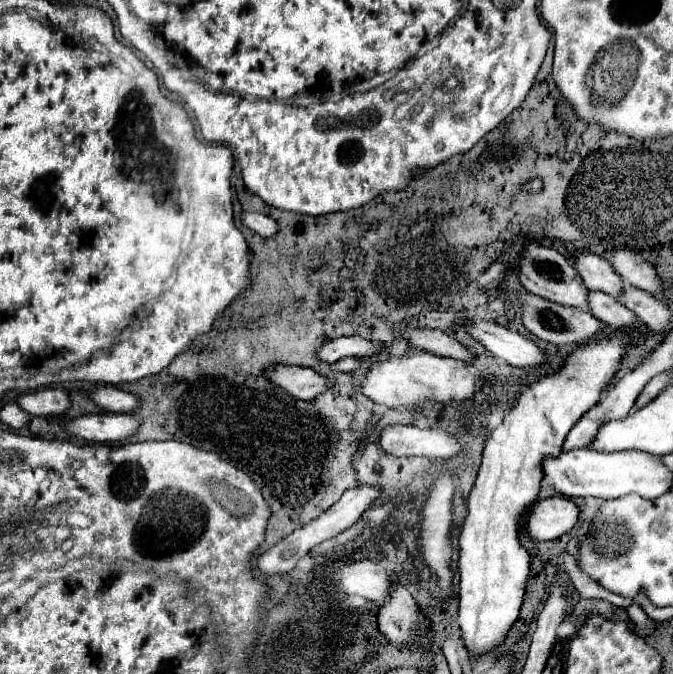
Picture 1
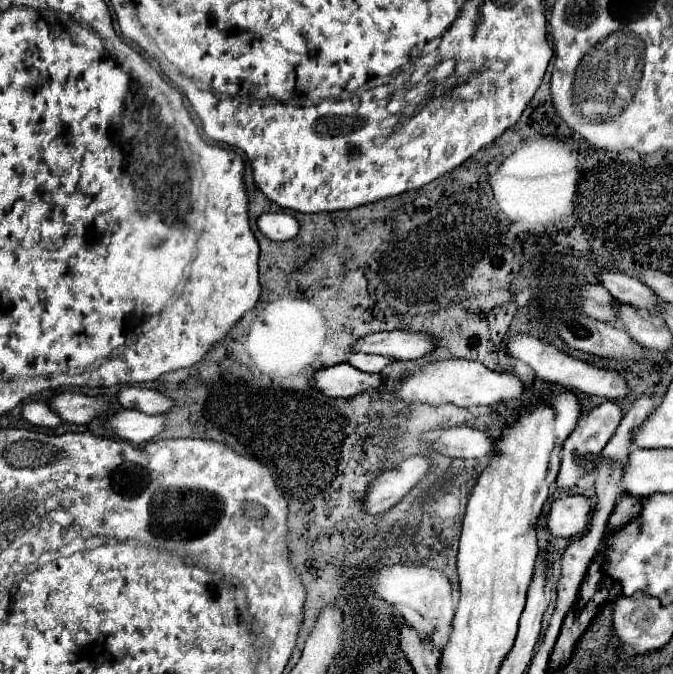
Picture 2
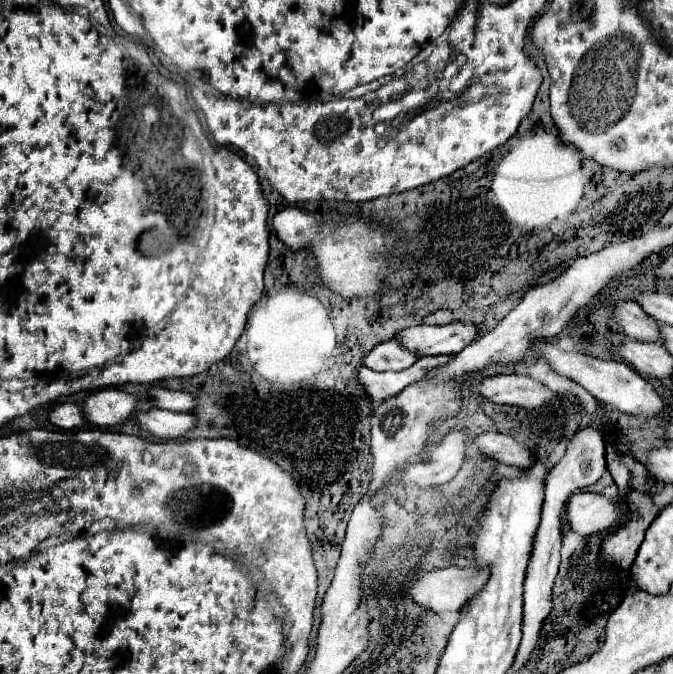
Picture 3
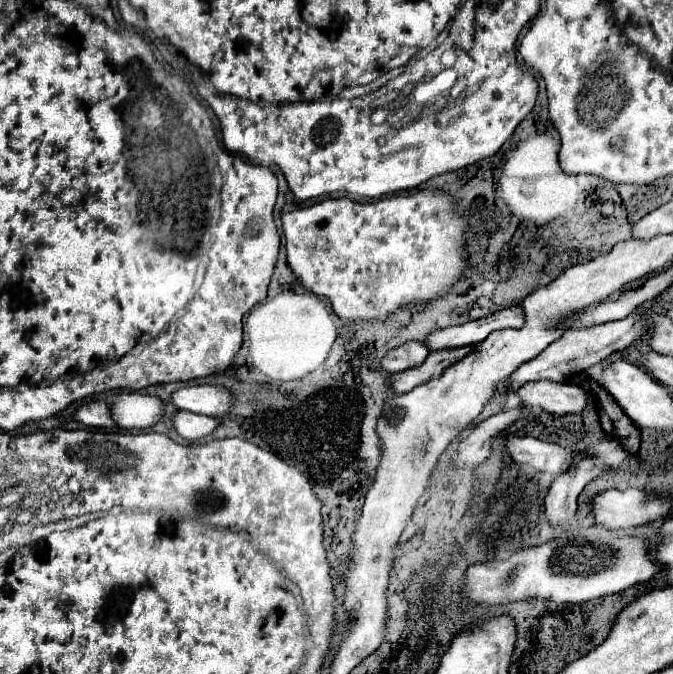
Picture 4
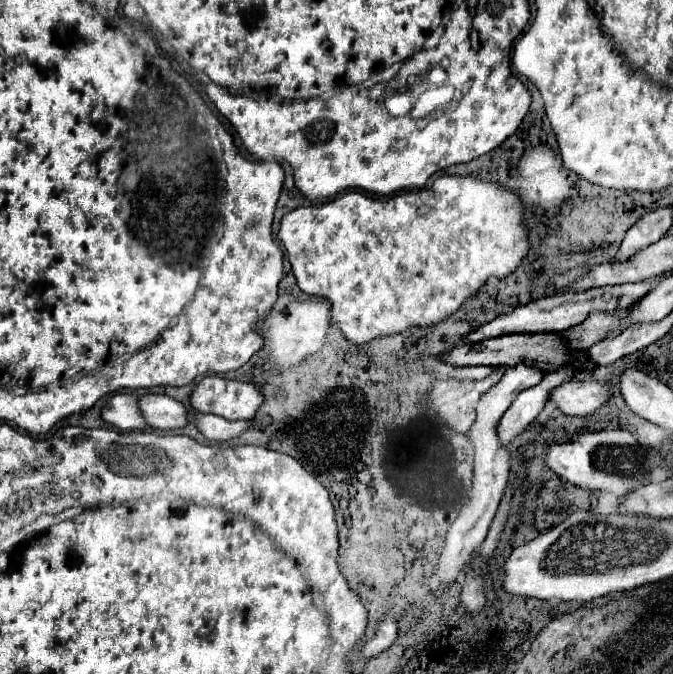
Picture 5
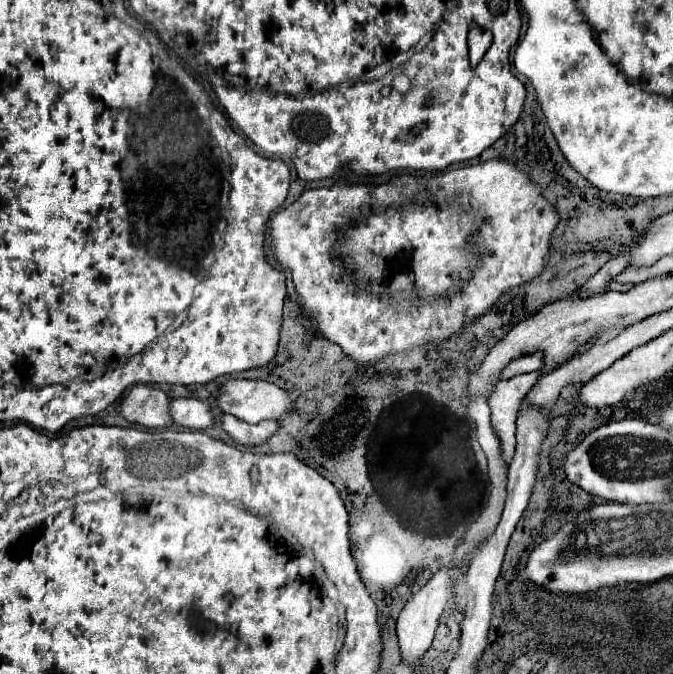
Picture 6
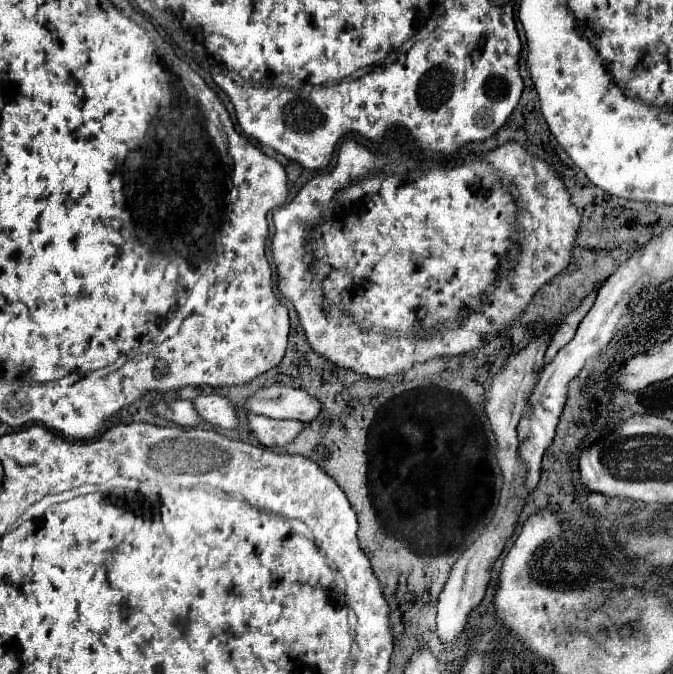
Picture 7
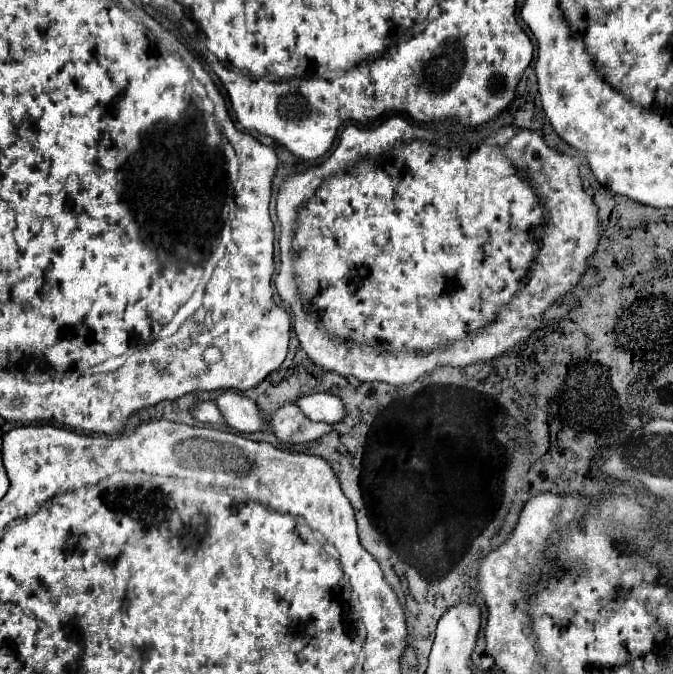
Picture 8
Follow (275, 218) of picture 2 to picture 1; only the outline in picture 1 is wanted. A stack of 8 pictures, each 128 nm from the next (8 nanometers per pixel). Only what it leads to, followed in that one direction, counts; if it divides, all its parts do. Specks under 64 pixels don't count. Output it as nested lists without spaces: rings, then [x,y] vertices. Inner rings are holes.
[[[244,212],[244,214],[240,216],[240,220],[242,220],[244,226],[248,226],[250,230],[254,230],[256,234],[260,234],[260,236],[264,236],[264,238],[274,236],[274,234],[278,232],[276,222],[274,222],[268,214],[260,214],[260,212]]]

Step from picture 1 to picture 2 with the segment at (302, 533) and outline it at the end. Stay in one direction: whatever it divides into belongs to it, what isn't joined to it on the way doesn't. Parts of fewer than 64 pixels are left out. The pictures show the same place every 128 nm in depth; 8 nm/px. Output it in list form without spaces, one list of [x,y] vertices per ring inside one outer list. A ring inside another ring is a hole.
[[[412,456],[404,460],[400,466],[382,472],[378,478],[374,478],[366,490],[364,498],[364,510],[368,514],[380,514],[394,506],[402,496],[408,494],[408,490],[422,480],[426,474],[430,462],[424,456]]]

